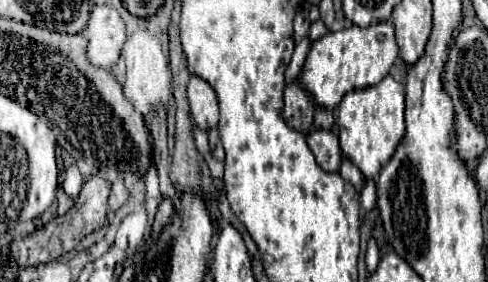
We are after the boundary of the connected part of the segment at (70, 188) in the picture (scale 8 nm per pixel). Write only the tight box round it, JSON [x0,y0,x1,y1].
[63,155,83,197]

